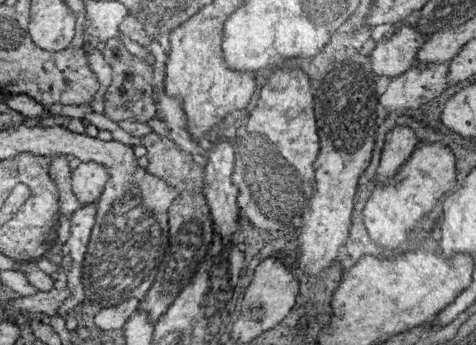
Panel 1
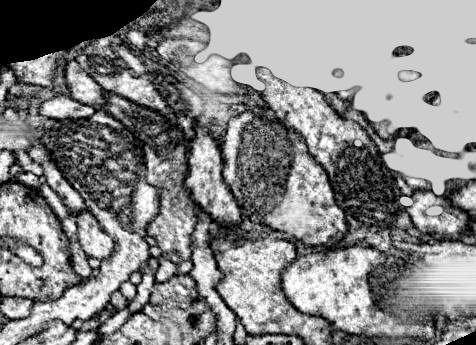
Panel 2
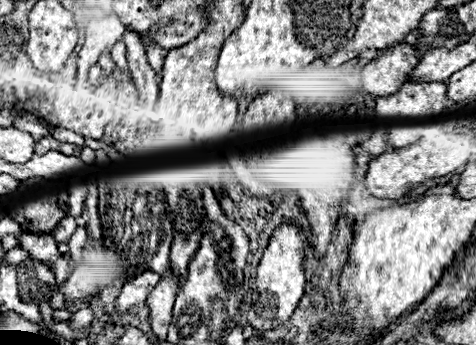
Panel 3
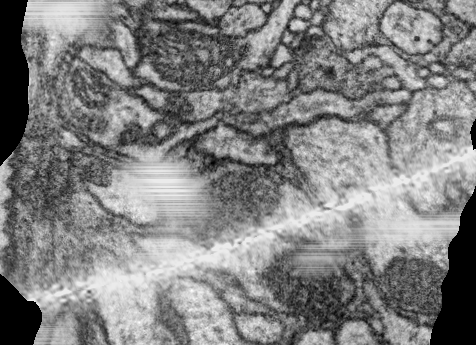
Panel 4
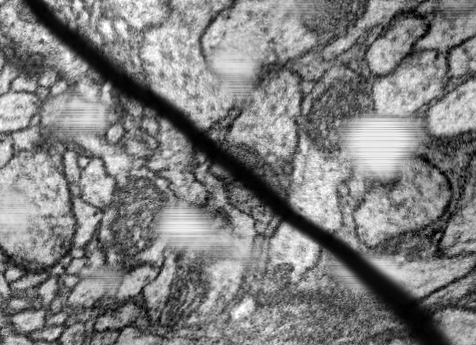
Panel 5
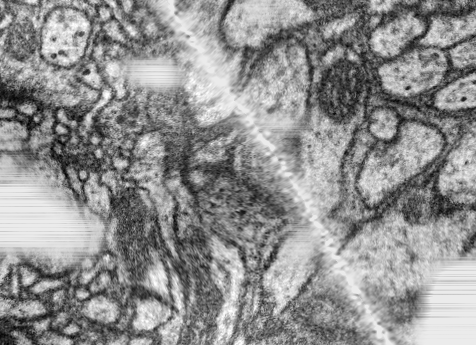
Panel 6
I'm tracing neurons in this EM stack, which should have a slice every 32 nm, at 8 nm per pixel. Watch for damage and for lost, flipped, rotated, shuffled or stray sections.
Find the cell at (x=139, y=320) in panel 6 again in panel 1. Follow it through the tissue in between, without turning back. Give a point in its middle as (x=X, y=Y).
(x=110, y=319)

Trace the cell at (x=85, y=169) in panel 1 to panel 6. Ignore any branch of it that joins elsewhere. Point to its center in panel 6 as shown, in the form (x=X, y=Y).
(x=98, y=197)

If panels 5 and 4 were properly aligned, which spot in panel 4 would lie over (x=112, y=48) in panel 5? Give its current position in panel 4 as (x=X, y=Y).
(x=382, y=94)

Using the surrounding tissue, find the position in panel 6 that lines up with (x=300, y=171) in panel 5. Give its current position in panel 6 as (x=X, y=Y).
(x=311, y=147)

